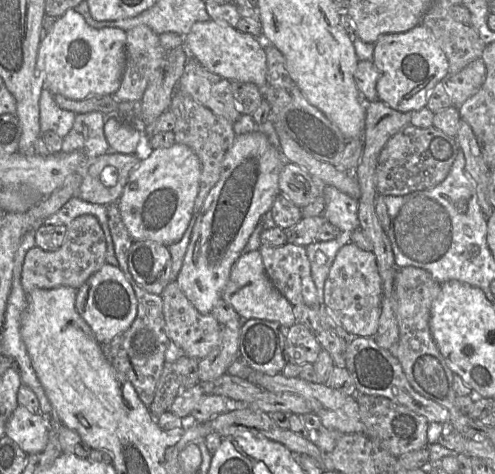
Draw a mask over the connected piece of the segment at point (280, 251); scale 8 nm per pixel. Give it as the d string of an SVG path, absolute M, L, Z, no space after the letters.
M286 243L280 247L261 245L259 248L265 272L274 286L292 305L296 322L305 325L333 360L335 366L345 367L345 350L349 340L344 340L327 331L320 322L320 304L317 300L315 283L311 276L310 262L304 246Z

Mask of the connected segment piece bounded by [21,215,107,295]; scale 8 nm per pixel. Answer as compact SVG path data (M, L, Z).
M82 215L66 227L65 240L57 250L45 251L34 246L26 253L21 272L21 284L26 295L35 289L53 289L61 286L78 289L106 263L105 234L96 217Z

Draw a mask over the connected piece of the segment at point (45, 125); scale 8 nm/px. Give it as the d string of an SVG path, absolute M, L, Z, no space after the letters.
M44 87L39 99L39 123L41 135L47 131L54 131L63 138L71 130L76 114L60 108L53 94Z

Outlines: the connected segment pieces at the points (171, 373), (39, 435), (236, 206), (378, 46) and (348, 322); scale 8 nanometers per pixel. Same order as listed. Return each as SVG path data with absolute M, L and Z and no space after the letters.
M183 356L175 362L165 362L158 380L153 402L148 407L154 418L169 411L174 399L189 387L199 383L199 359Z
M24 406L14 410L5 427L10 437L28 455L42 452L48 442L49 417L34 414Z
M261 132L236 135L222 161L220 178L208 193L195 222L182 267L176 279L190 303L202 315L210 314L222 299L222 292L229 280L231 269L243 254L248 240L262 216L271 210L279 190L279 174L286 163L279 149Z
M420 24L406 32L381 35L374 44L373 63L379 71L379 100L403 113L426 107L434 86L444 82L449 73L446 54L431 30Z
M349 242L333 261L324 285L324 305L352 337L375 336L380 316L382 284L375 255Z

